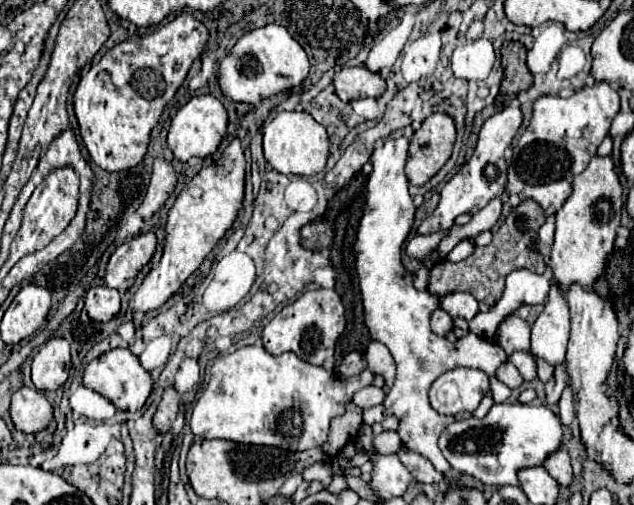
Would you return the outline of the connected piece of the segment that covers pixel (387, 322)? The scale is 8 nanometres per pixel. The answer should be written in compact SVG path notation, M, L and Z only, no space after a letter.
M386 138L386 140L380 140L370 156L370 162L372 162L372 172L370 172L370 178L368 178L368 184L366 184L366 190L368 190L368 196L366 196L366 206L364 206L364 216L360 220L360 226L358 226L358 236L356 236L356 242L354 242L354 254L356 254L356 272L358 272L358 278L360 278L360 294L362 294L362 304L364 304L364 322L366 322L366 328L372 336L372 340L378 340L382 342L394 362L396 362L396 380L394 380L394 386L390 388L390 392L386 394L386 400L384 400L384 408L388 414L396 416L400 420L400 426L398 426L398 436L402 438L404 446L408 446L410 450L422 454L424 458L428 458L434 468L438 472L448 472L450 470L450 464L446 462L446 458L442 456L440 448L438 448L438 438L440 438L440 432L454 420L454 418L448 418L448 416L442 416L438 412L432 410L430 402L428 402L428 388L430 384L442 376L444 372L448 370L454 370L456 366L472 366L472 368L480 368L482 372L488 374L490 378L490 392L492 392L492 398L494 402L504 402L508 396L510 396L510 388L504 386L502 382L496 380L494 372L496 368L508 358L506 352L502 350L502 346L498 344L492 344L490 340L484 340L476 334L472 334L472 344L464 344L462 340L456 340L456 342L450 342L438 334L434 334L430 330L430 312L434 312L436 304L438 304L438 298L432 296L430 292L420 292L412 286L412 274L402 266L400 262L400 248L412 228L412 222L414 222L414 212L416 212L416 206L408 194L408 180L404 176L404 164L406 164L406 158L408 158L408 138Z

